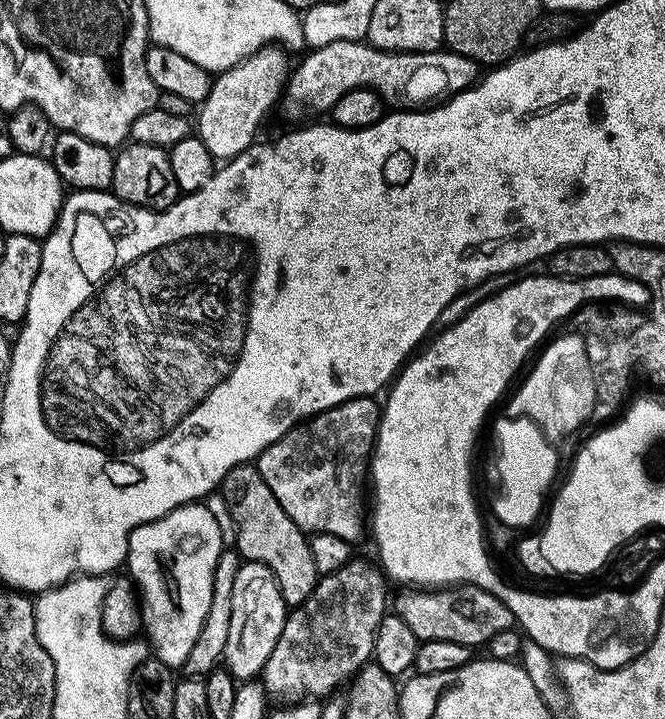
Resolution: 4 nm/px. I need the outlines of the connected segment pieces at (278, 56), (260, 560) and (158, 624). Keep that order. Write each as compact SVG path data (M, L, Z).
M269 46L254 53L238 67L221 72L213 79L210 98L199 105L198 139L218 162L236 160L243 152L257 143L260 123L286 90L290 75L289 53L280 46Z
M243 464L234 470L223 482L222 495L228 507L229 521L237 530L235 551L247 563L266 566L278 578L282 598L286 598L289 609L303 609L316 593L316 585L322 577L318 566L314 566L314 556L309 537L282 510L274 490L266 486L259 467Z
M200 502L186 504L166 514L166 518L136 528L130 538L126 568L132 571L130 576L138 589L144 613L143 631L150 641L155 659L170 669L183 669L186 658L190 658L198 643L198 634L202 634L202 626L206 626L206 614L210 614L210 602L214 602L214 570L218 570L218 562L225 550L218 522L208 507Z

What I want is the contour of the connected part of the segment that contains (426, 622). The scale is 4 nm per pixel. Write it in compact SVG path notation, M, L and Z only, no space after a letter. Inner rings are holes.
M456 586L451 590L404 590L400 597L395 597L394 600L394 612L395 615L400 616L402 618L402 622L406 622L406 626L410 626L410 630L414 630L414 634L418 637L421 642L429 644L430 642L454 642L458 646L466 646L467 648L473 650L483 649L486 645L490 643L492 639L495 638L498 634L506 634L507 632L513 631L517 627L516 619L514 618L514 614L510 614L510 610L508 607L502 603L498 598L494 598L494 594L490 594L486 590L482 590L481 588L473 588L471 586Z

